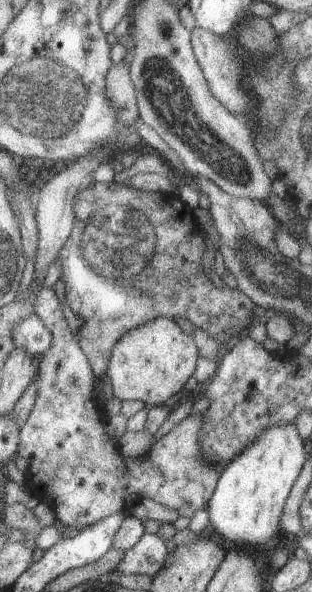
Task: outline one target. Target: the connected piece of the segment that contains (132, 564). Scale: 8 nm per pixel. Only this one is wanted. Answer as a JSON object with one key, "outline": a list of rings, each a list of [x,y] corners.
{"outline":[[[145,533],[133,548],[124,552],[123,560],[111,570],[111,573],[116,576],[130,574],[156,576],[163,568],[167,554],[165,542],[157,534]]]}

